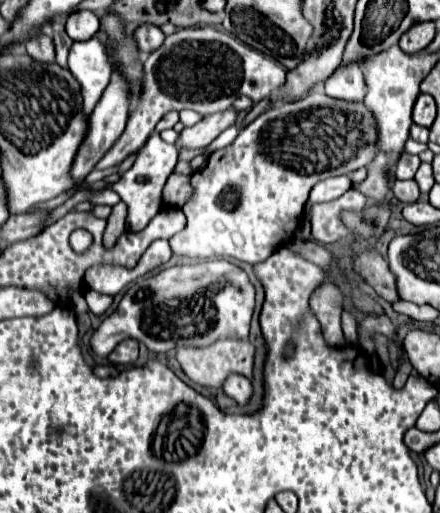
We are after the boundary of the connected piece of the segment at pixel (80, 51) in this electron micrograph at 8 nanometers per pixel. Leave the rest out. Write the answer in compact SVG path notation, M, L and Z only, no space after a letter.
M97 36L87 42L73 42L69 50L69 70L81 84L83 114L89 116L111 80L111 62L103 42Z

